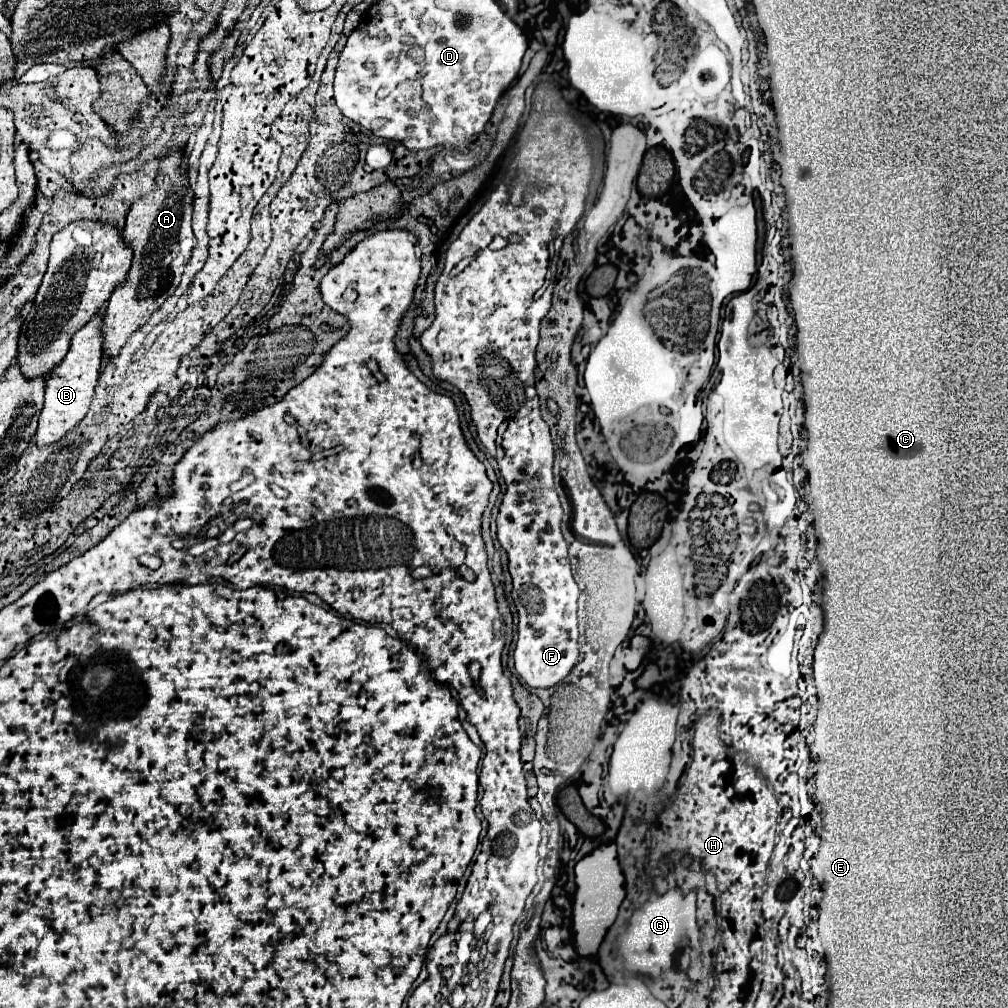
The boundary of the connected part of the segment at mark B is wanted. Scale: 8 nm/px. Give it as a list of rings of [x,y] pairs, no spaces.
[[[99,313],[71,339],[71,347],[65,359],[57,365],[55,373],[47,379],[45,385],[45,405],[39,415],[39,427],[35,435],[35,445],[45,447],[61,441],[79,421],[87,415],[89,405],[93,401],[93,389],[97,385],[99,369],[101,369],[101,345],[99,345]]]

